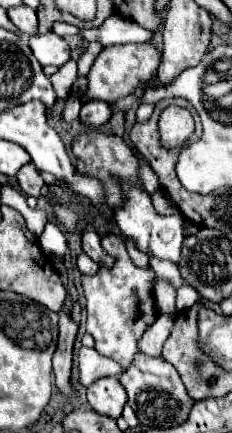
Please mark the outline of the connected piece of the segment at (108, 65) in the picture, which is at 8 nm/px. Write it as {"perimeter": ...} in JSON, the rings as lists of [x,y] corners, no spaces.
{"perimeter":[[[127,43],[127,45],[113,45],[99,53],[95,59],[87,79],[89,89],[85,93],[87,99],[101,99],[107,103],[115,103],[117,99],[129,95],[137,85],[149,85],[151,79],[157,75],[157,67],[161,63],[159,51],[151,43]]]}

